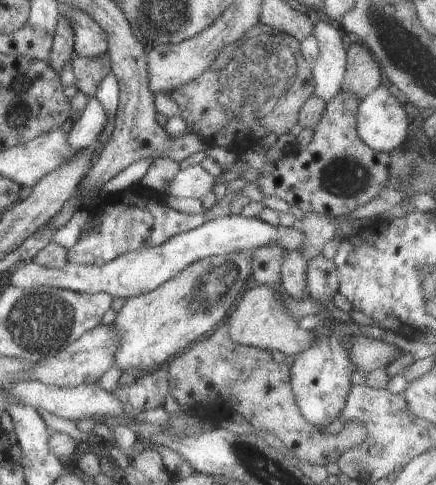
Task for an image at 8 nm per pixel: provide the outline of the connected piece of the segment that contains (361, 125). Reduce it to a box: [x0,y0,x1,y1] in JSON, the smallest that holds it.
[356,85,411,153]

